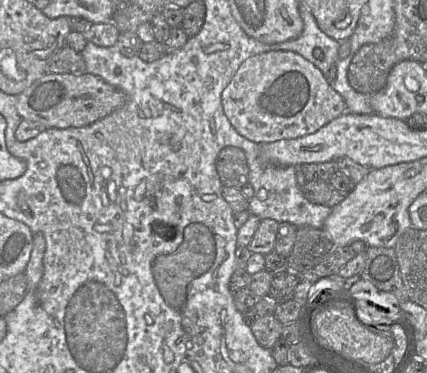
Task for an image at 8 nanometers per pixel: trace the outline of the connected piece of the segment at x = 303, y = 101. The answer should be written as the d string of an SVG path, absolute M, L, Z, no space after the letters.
M274 50L249 57L239 66L223 90L221 98L224 114L234 129L244 138L259 144L315 133L347 112L344 99L333 89L323 73L314 64L292 51Z

